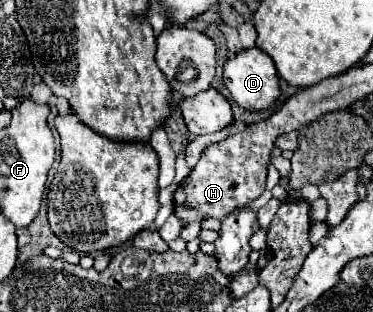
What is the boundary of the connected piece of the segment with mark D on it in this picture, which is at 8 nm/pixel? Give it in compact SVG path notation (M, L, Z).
M258 47L240 51L236 57L226 61L224 83L226 83L228 91L232 93L232 99L246 111L270 109L276 103L276 99L280 97L280 85L278 85L278 73L276 73L274 61Z

